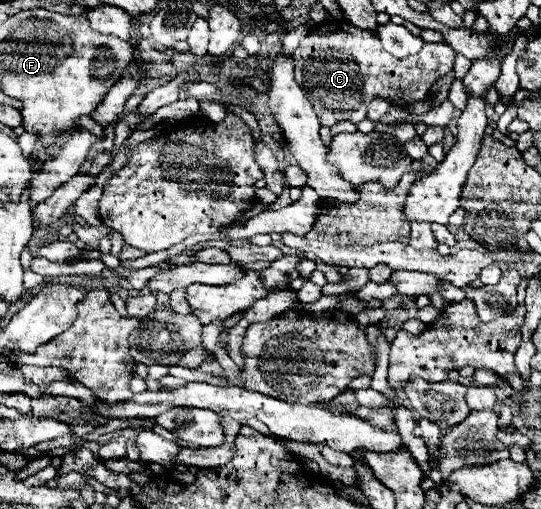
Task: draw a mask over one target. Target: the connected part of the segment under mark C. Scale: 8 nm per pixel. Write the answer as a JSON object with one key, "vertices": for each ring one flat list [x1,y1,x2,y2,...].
{"vertices":[[336,19,326,23,322,27,322,33,334,33,334,29,344,29,344,35,348,35,348,39,352,35,352,49,348,49,346,57,336,57,334,53,310,57,310,49,298,51,298,55,294,55,296,81,306,91,306,97,312,101,322,127,332,127,338,121,360,123,362,119,366,119,366,109,372,99,384,99,392,105,404,107,416,101,424,101,430,95,432,85,454,65,456,53,446,43,426,43,420,53,396,59,394,55,384,51,378,35,374,37,374,31,348,25,346,19]]}

